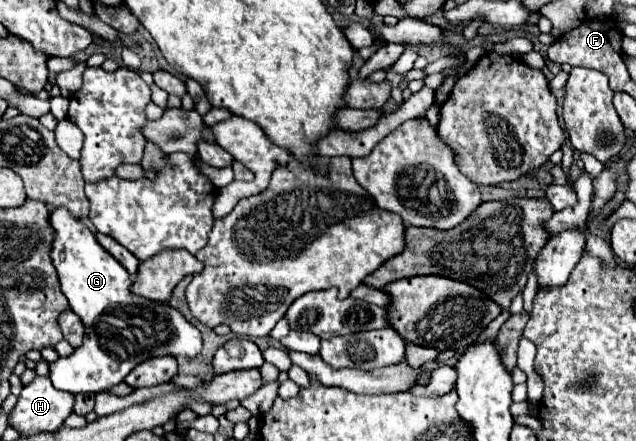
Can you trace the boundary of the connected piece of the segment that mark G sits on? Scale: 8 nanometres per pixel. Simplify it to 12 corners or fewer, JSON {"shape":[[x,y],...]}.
{"shape":[[64,207],[50,215],[60,289],[86,327],[50,365],[100,393],[150,357],[194,359],[202,333],[134,295],[130,273]]}

